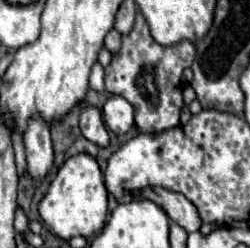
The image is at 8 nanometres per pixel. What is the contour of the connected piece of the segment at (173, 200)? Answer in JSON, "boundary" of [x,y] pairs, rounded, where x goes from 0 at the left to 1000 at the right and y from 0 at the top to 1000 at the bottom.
{"boundary":[[[632,750],[632,758],[576,758],[560,774],[536,774],[536,790],[560,790],[560,798],[640,823],[672,855],[672,871],[712,911],[728,911],[744,935],[792,935],[792,919],[808,911],[808,887],[800,887],[784,839],[720,774],[680,774],[680,766]]]}

